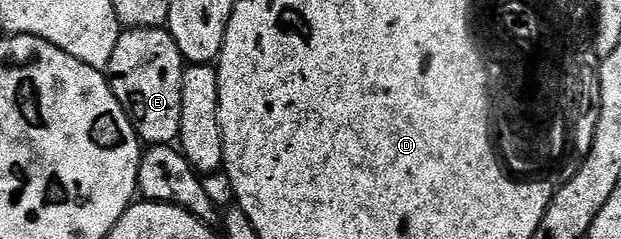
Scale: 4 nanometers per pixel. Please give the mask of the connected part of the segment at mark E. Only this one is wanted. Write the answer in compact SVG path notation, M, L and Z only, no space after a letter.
M166 28L125 29L106 67L118 104L124 106L141 143L167 146L180 137L182 124L182 80L186 63L174 36Z

